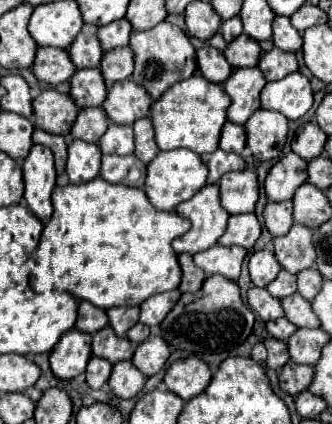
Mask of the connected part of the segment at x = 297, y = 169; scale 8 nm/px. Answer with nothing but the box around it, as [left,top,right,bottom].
[264,153,306,201]

